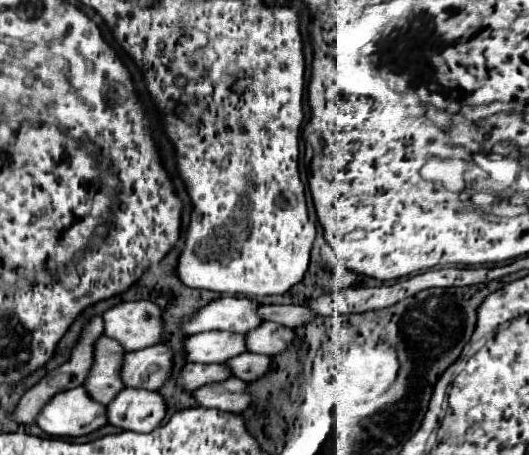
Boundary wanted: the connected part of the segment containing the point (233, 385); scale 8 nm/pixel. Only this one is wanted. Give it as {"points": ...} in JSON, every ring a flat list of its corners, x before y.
{"points":[[227,378,223,382,213,382,201,386,193,392,193,398,203,408,217,408,223,412,241,412,249,406,251,396,245,392,247,382,239,382,237,378]]}

